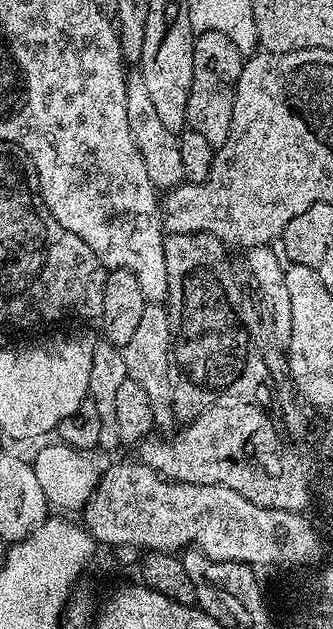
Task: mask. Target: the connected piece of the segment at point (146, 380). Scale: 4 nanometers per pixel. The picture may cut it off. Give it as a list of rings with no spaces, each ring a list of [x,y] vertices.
[[[147,303],[145,305],[141,314],[141,320],[138,321],[138,326],[135,328],[133,339],[129,341],[127,346],[121,349],[121,352],[125,359],[128,378],[137,383],[141,383],[141,391],[145,391],[145,395],[149,395],[149,407],[153,411],[155,429],[159,431],[161,431],[161,429],[167,429],[166,431],[174,430],[177,425],[177,418],[175,409],[171,406],[173,403],[173,387],[169,383],[169,363],[171,362],[171,317],[167,314],[166,304]]]

